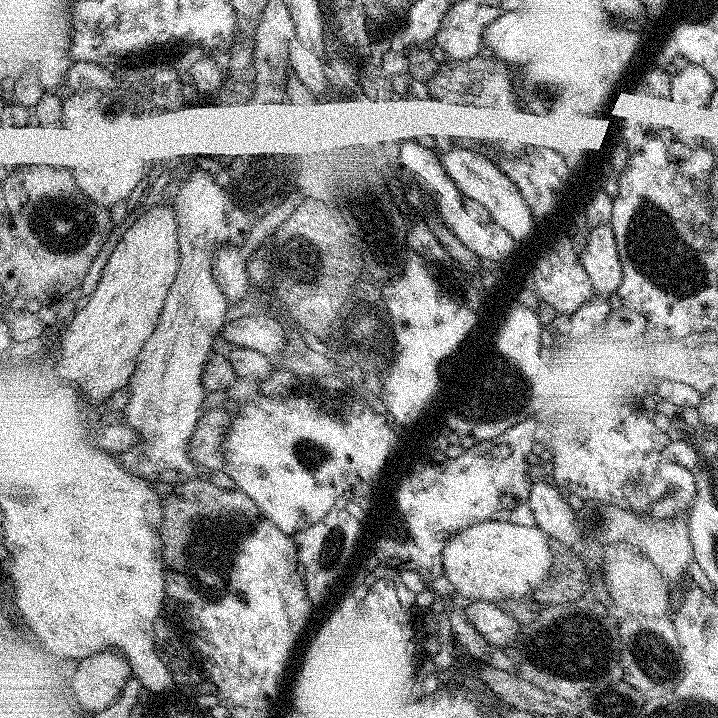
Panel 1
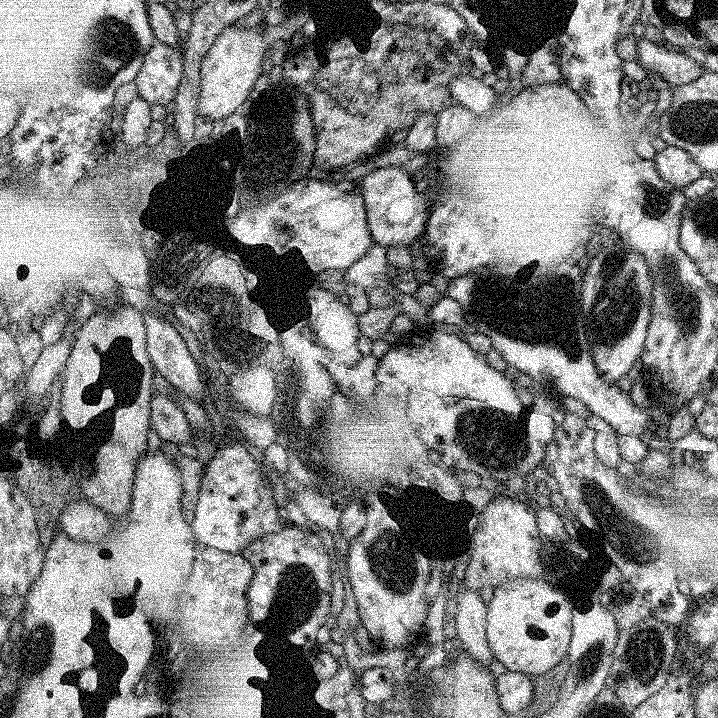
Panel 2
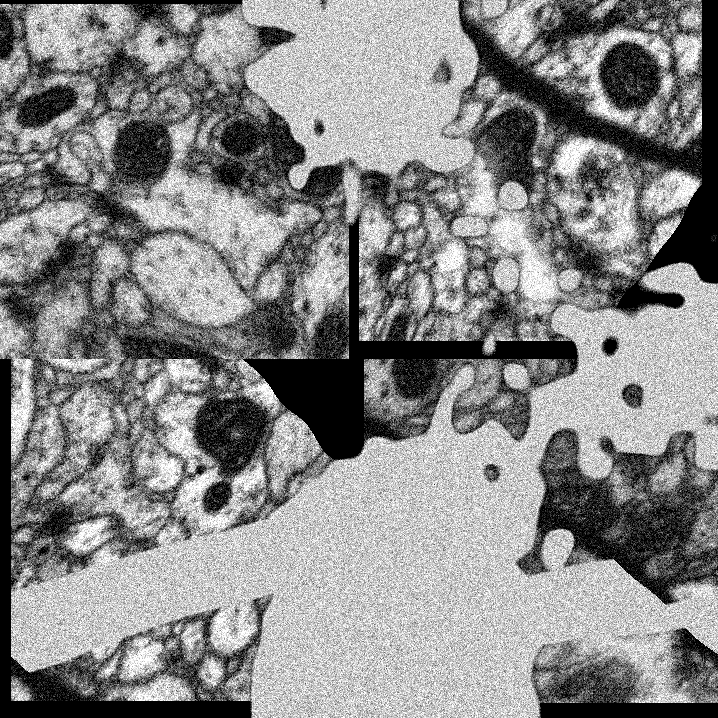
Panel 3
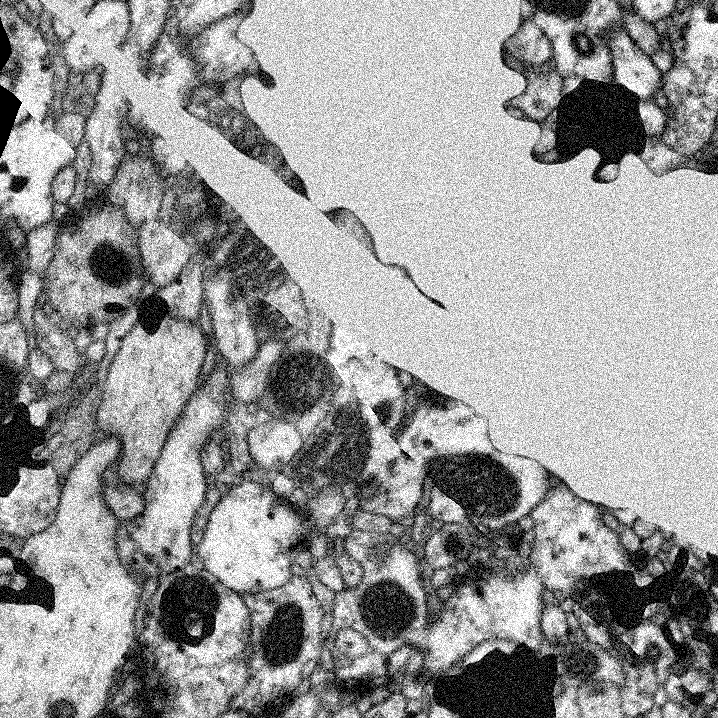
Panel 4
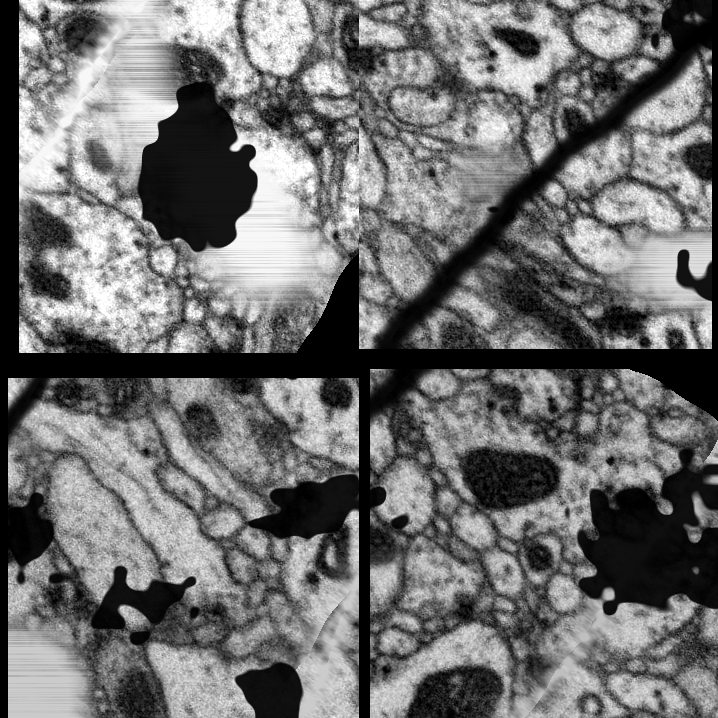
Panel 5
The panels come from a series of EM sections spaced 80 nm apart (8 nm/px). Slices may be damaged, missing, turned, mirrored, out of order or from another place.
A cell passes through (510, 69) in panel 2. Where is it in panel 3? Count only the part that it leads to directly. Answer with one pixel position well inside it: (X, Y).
(193, 632)

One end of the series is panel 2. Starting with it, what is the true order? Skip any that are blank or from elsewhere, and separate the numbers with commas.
2, 4, 3, 1, 5

